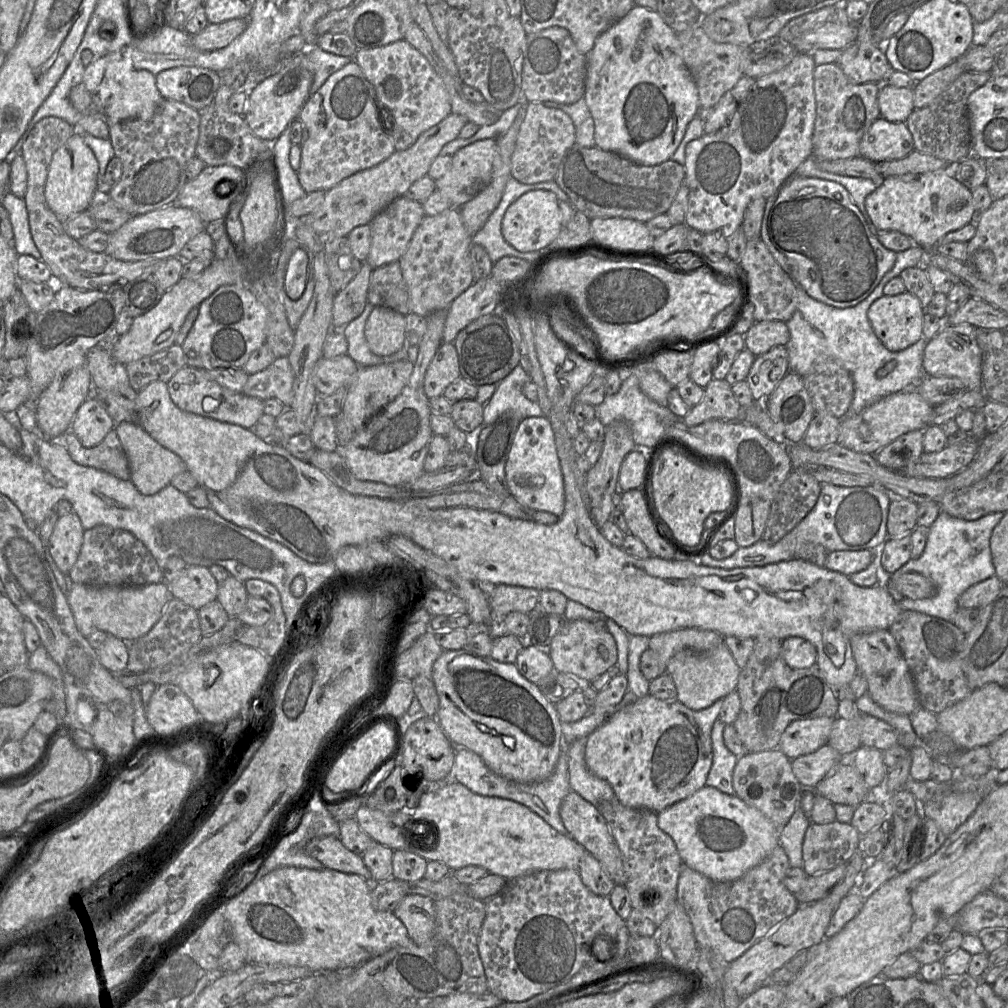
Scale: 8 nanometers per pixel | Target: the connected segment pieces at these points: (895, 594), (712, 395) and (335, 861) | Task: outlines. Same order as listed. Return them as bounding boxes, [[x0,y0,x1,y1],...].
[[882,512,1003,623],[683,378,742,427],[306,836,373,881]]

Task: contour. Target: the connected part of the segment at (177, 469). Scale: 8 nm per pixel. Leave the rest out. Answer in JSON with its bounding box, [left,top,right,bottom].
[115,422,187,495]

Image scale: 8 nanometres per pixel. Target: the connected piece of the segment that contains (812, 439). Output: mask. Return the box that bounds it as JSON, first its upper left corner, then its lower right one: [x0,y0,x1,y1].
[802,413,841,449]

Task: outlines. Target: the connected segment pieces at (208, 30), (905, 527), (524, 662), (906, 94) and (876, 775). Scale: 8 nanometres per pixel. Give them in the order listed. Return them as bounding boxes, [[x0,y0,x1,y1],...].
[[192,18,248,51],[887,497,918,538],[515,646,554,684],[878,83,915,122],[851,746,888,788]]

